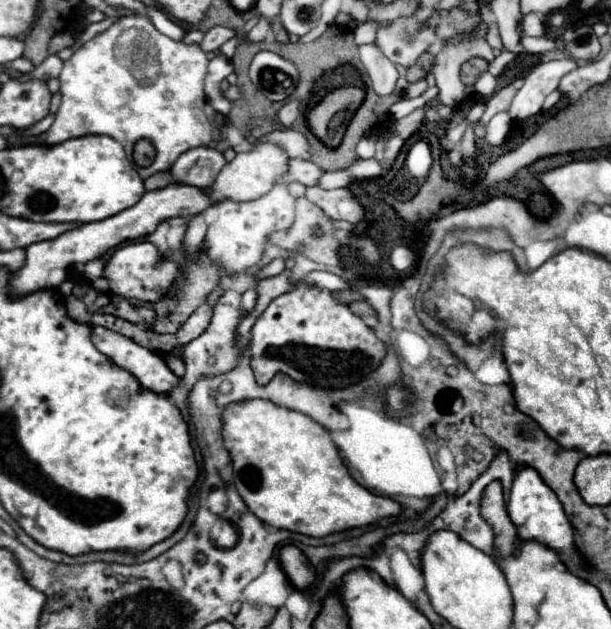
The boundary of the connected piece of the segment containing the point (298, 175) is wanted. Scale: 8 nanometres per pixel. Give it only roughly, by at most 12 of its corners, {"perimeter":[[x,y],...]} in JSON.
{"perimeter":[[289,158],[283,182],[317,184],[323,174],[313,162]]}

